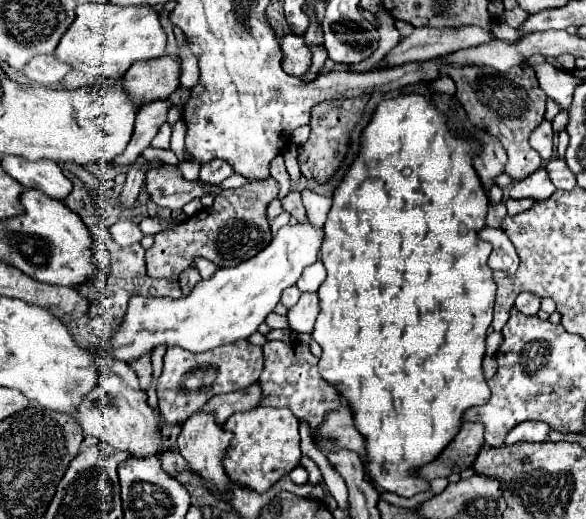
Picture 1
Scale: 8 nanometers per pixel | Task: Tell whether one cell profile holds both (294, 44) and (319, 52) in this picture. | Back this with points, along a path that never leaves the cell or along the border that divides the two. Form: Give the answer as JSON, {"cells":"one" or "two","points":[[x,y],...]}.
{"cells":"two","points":[[300,78],[301,76],[304,76],[304,73],[309,72],[312,60],[312,50],[310,49],[310,46]]}

